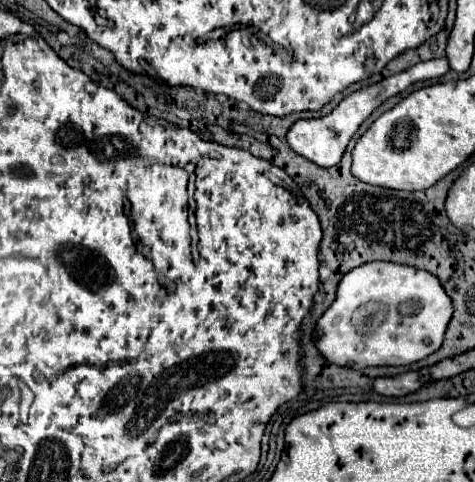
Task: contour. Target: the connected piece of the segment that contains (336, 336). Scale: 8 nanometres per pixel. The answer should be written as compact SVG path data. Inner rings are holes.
M371 261L343 275L337 289L337 299L317 321L317 331L321 331L321 335L315 341L315 345L329 363L341 367L365 369L411 365L415 361L429 357L441 347L451 315L453 315L451 299L445 293L441 281L433 273L409 265ZM371 301L387 301L389 309L387 317L381 321L377 329L363 333L351 323L351 317L359 307ZM405 301L417 303L419 309L409 311L403 309L405 305L401 303Z

